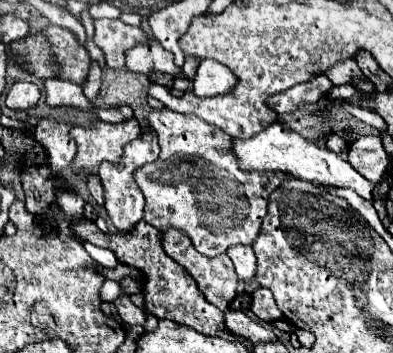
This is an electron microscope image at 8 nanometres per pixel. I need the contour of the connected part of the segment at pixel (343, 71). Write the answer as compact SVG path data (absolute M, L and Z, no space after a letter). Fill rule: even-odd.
M345 60L345 62L339 62L337 66L333 66L329 72L327 72L327 78L335 84L335 86L341 86L341 84L347 84L347 80L351 80L351 78L363 78L363 80L367 80L365 76L363 76L363 72L359 70L359 66L355 66L355 62L353 60Z

